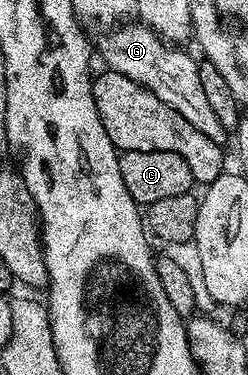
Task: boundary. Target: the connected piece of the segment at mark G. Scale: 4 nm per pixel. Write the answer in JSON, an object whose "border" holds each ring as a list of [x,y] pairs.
{"border":[[[141,21],[127,22],[125,25],[118,25],[110,32],[102,43],[102,59],[109,70],[120,73],[132,81],[139,83],[144,89],[156,93],[164,105],[176,109],[180,117],[192,125],[192,129],[200,129],[204,137],[212,141],[225,144],[228,139],[228,132],[224,125],[220,125],[215,111],[212,109],[208,97],[204,94],[204,88],[200,85],[199,60],[193,59],[188,52],[182,51],[181,46],[163,41],[150,27]]]}

